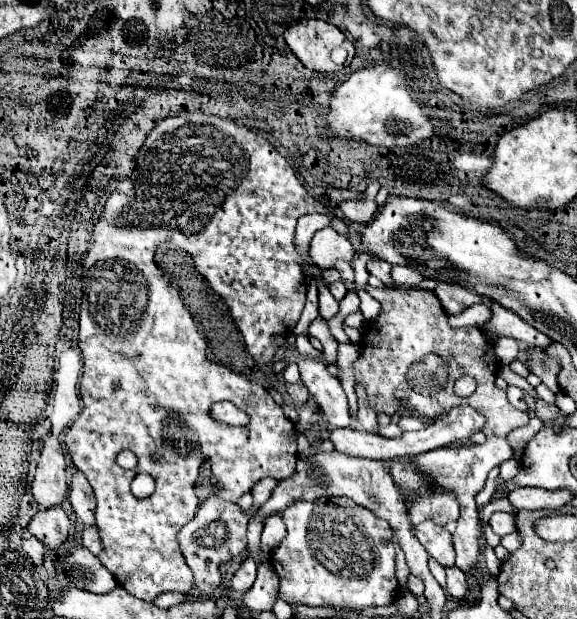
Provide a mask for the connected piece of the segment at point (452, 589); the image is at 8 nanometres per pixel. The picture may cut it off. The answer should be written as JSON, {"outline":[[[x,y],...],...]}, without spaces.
{"outline":[[[457,566],[447,568],[447,594],[453,596],[453,598],[457,598],[457,600],[461,600],[469,592],[471,592],[471,584],[469,584],[465,572],[459,570]]]}

